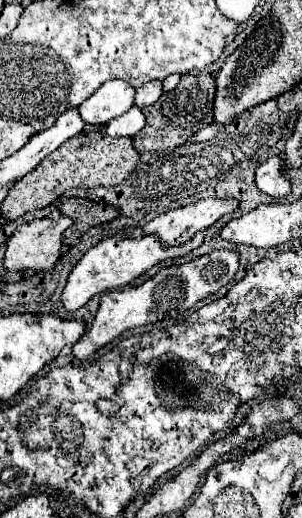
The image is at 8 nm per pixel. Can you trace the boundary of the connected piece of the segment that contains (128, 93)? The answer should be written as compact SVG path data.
M121 79L103 83L85 103L79 105L85 123L109 123L111 119L127 113L135 103L135 87Z

